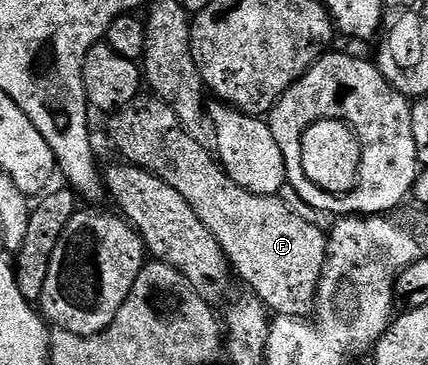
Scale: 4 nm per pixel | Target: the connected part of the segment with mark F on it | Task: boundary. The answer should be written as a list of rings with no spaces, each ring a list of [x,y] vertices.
[[[150,93],[140,94],[138,99],[134,99],[127,107],[123,107],[110,116],[111,119],[111,139],[115,142],[115,147],[124,155],[128,164],[145,169],[149,173],[153,173],[157,177],[161,177],[161,181],[165,181],[165,185],[173,185],[173,189],[177,189],[177,193],[181,193],[181,197],[185,197],[185,201],[189,205],[189,209],[193,209],[193,213],[197,213],[197,217],[201,221],[201,225],[205,225],[205,229],[209,229],[209,233],[213,233],[213,237],[217,241],[217,245],[221,245],[221,249],[227,254],[227,262],[230,270],[235,271],[241,278],[247,282],[246,290],[252,295],[256,295],[267,308],[268,312],[274,313],[276,316],[281,315],[297,315],[300,317],[310,316],[313,308],[317,303],[317,292],[319,290],[319,274],[323,272],[323,266],[327,260],[327,241],[328,236],[315,223],[310,223],[306,218],[306,214],[295,210],[294,206],[289,205],[279,195],[258,195],[257,193],[249,193],[245,189],[241,189],[241,185],[237,185],[219,166],[216,156],[210,150],[206,151],[200,140],[192,137],[187,132],[187,128],[181,125],[181,121],[177,117],[177,113],[173,113],[173,109],[169,109],[169,105],[165,105],[165,101],[156,99]]]

